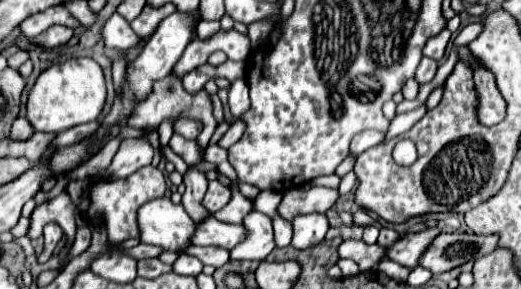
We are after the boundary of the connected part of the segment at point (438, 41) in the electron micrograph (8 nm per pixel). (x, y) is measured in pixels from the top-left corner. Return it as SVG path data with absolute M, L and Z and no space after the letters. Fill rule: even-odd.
M443 28L441 34L429 38L429 42L427 42L425 48L423 48L423 54L425 54L425 56L431 56L431 58L435 58L435 60L441 60L443 54L445 54L445 48L447 48L447 42L450 41L451 35L450 30Z

